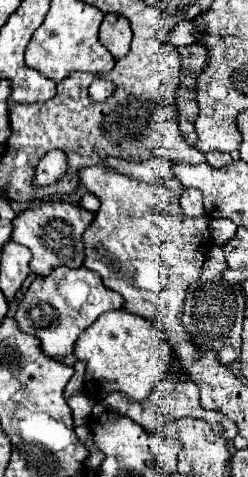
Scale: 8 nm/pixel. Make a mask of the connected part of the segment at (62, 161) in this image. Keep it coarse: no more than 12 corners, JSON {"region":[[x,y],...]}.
{"region":[[62,150],[48,152],[36,167],[34,188],[50,186],[66,174]]}

